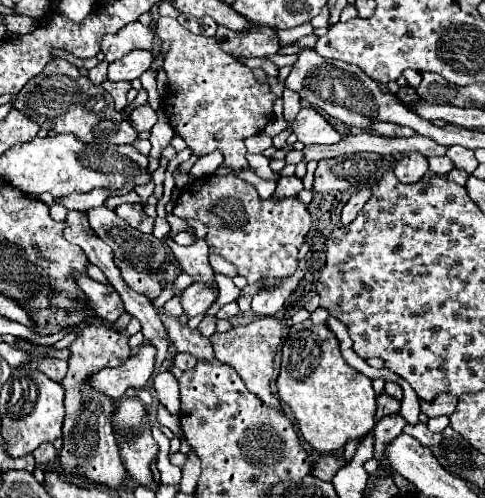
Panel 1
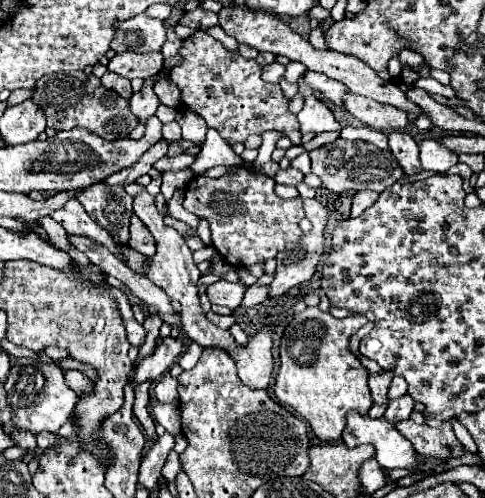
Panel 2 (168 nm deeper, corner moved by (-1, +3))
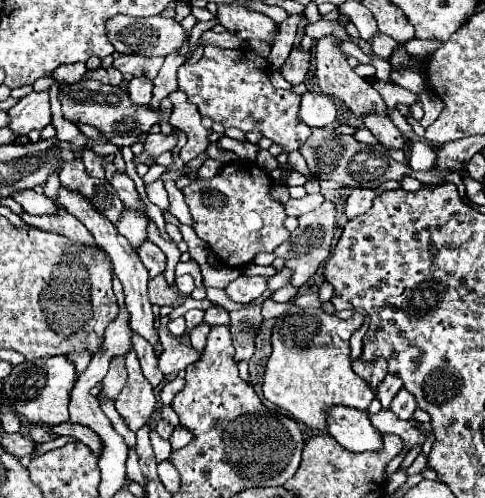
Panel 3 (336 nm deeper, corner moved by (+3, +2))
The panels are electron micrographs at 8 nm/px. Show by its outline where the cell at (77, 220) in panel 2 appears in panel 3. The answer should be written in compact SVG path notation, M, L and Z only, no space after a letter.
M18 190L12 194L12 198L24 208L28 214L54 214L56 202L44 194L38 194L36 190Z

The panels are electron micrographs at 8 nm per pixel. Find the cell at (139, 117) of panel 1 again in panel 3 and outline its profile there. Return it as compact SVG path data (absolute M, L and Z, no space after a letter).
M132 78L130 84L128 84L128 92L130 92L130 98L138 104L138 106L144 106L144 104L150 104L152 100L152 80L150 78Z

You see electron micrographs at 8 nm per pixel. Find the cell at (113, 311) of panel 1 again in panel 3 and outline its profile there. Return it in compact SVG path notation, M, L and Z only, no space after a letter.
M134 334L134 350L136 350L138 358L140 358L144 378L152 386L160 386L164 382L164 374L158 370L158 358L156 358L152 346L146 340L142 340L138 334Z

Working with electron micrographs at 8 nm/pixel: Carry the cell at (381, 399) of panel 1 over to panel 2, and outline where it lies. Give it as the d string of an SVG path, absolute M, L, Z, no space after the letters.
M386 371L382 375L370 375L368 379L368 385L370 385L370 391L372 391L372 399L376 405L384 405L388 403L388 387L390 387L390 381L392 381L392 373Z

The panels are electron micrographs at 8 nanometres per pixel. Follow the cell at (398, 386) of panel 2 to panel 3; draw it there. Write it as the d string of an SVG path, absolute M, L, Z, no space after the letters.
M386 374L386 378L376 388L376 398L382 402L382 408L386 408L386 410L390 408L390 402L400 388L402 388L402 380L394 374Z

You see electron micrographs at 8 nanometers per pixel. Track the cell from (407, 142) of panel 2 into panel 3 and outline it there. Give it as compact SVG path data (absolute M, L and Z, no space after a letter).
M364 114L362 116L364 126L378 138L380 144L384 144L386 148L404 148L404 138L400 134L400 130L392 124L392 120L386 114Z

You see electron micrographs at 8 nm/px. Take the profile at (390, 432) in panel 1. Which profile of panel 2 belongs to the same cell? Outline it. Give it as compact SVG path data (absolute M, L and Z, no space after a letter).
M404 395L404 397L394 399L394 401L388 403L388 409L386 409L386 413L384 413L384 419L386 419L388 423L404 421L404 419L410 417L412 409L414 409L414 399L412 399L410 395Z

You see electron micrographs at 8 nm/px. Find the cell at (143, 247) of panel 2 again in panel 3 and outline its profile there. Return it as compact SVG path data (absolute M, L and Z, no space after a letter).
M146 240L146 242L142 244L142 250L138 250L138 256L140 256L142 264L146 266L150 278L156 278L158 274L164 272L164 268L166 268L166 256L164 256L164 252L162 252L156 244L152 244L150 240Z

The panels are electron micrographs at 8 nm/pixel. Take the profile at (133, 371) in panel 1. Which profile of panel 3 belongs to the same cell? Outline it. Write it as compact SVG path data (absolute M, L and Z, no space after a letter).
M166 326L158 328L160 342L164 346L164 354L158 358L158 368L168 376L168 374L178 374L180 370L186 370L190 364L200 360L200 352L194 350L192 346L184 346L178 338L170 334Z

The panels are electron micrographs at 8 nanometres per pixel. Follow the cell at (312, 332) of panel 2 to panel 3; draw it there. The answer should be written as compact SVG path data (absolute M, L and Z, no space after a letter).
M290 306L288 312L278 316L272 328L272 354L266 362L262 380L264 398L278 408L290 412L294 420L310 428L326 432L326 410L336 404L368 410L376 392L368 382L354 374L350 366L350 336L364 322L364 314L354 312L348 320L340 320L324 310Z

